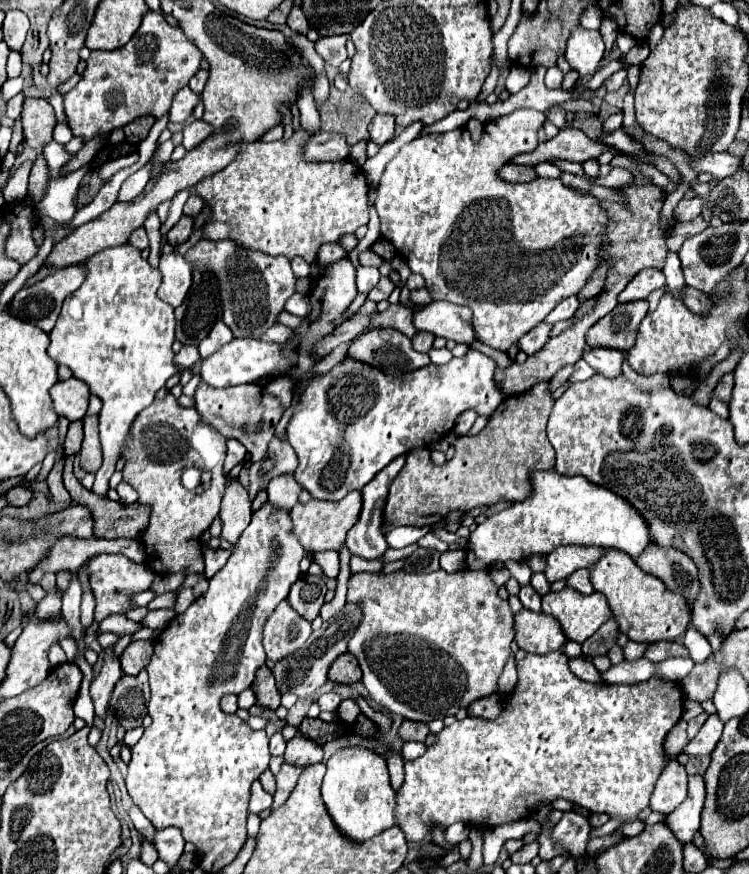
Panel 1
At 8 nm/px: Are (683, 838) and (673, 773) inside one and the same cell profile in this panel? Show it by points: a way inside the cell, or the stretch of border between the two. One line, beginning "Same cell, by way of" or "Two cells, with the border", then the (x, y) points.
Two cells, with the border (665, 817), (668, 817), (678, 806), (684, 803), (687, 796), (689, 775)

